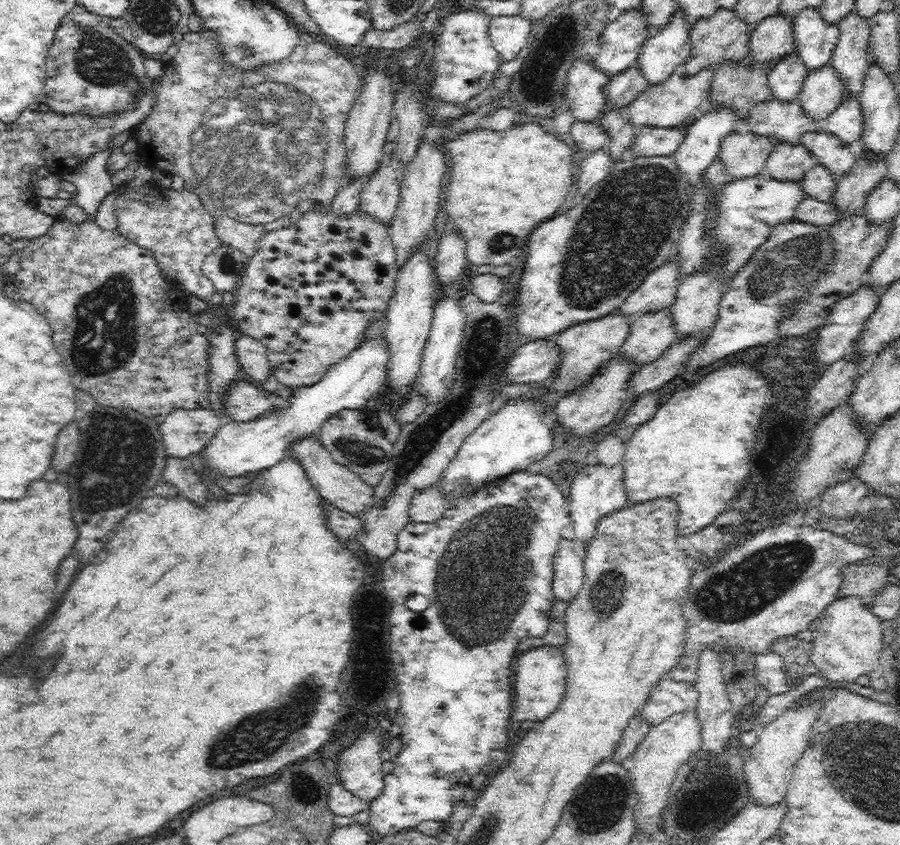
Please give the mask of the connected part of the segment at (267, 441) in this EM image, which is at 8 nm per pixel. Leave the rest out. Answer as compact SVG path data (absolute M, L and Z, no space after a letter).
M382 337L362 341L346 358L328 368L316 384L294 388L293 395L286 402L287 407L274 408L272 412L248 422L224 420L206 446L204 464L215 474L230 478L256 474L278 464L294 442L318 433L324 421L332 415L343 409L361 408L380 392L382 385L386 388L388 361L388 347Z

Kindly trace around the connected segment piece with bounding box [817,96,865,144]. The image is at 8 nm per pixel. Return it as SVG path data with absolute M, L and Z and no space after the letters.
M848 96L828 118L817 123L818 132L831 132L848 144L861 140L864 127L863 110L859 99Z

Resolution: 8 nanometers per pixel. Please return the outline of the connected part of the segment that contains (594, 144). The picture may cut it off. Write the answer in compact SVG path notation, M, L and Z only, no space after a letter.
M576 119L571 126L570 136L574 139L576 151L579 155L609 148L610 139L608 133L599 125L598 120L584 122Z

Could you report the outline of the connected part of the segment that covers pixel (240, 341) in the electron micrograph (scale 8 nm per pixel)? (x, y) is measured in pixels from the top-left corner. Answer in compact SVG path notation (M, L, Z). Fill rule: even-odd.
M238 333L234 346L238 364L247 378L257 385L264 382L271 374L266 347L259 340L243 333Z

